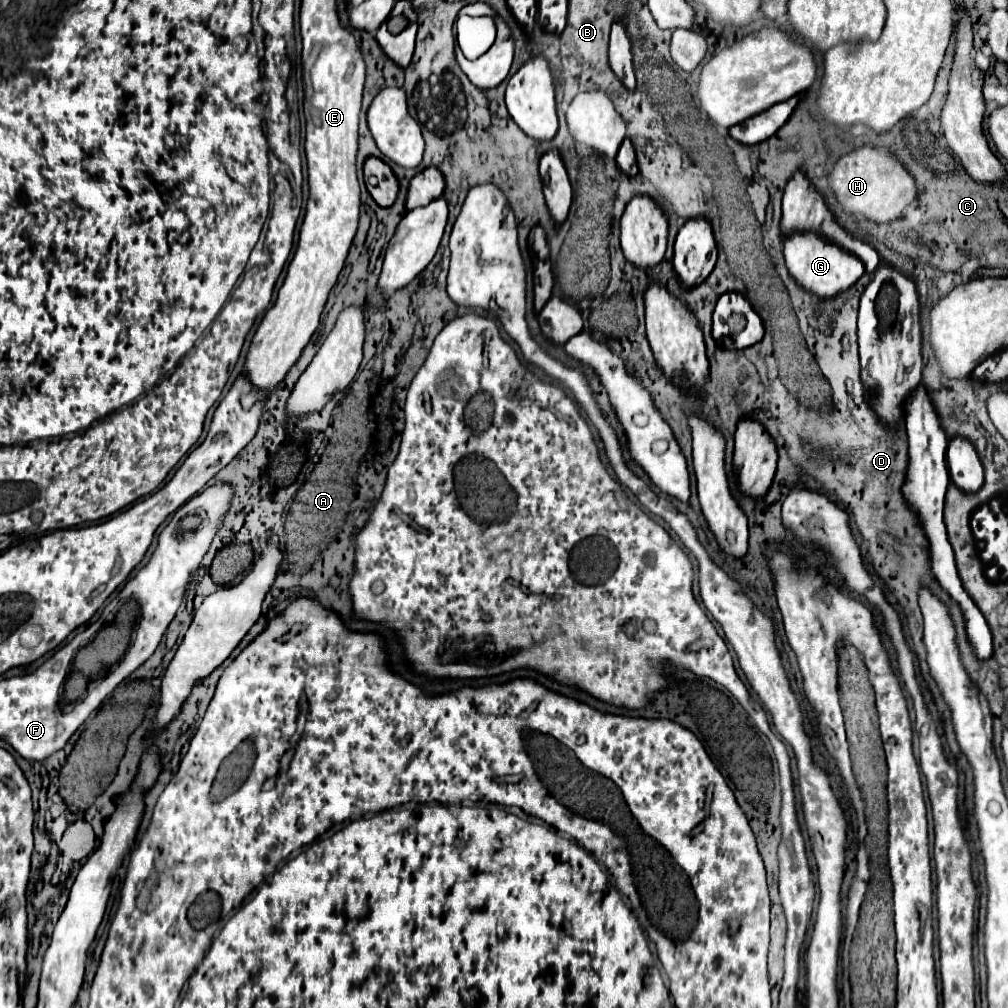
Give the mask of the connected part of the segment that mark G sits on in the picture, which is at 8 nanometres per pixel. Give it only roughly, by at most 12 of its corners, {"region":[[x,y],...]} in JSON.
{"region":[[813,231],[787,235],[793,279],[833,299],[865,273],[861,259]]}

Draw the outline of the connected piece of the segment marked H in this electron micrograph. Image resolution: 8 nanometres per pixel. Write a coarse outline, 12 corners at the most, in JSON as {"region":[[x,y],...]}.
{"region":[[887,147],[843,155],[829,185],[845,211],[875,223],[917,199]]}

